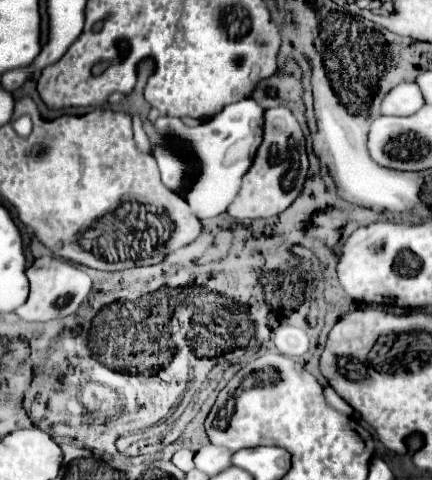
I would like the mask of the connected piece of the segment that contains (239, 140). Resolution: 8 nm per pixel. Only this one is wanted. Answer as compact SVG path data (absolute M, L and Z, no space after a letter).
M246 98L228 104L220 114L212 116L208 122L202 122L194 128L182 124L180 118L170 118L170 116L160 116L156 120L156 128L164 136L172 136L190 144L194 156L200 162L200 178L192 184L192 188L184 194L184 198L194 208L194 212L200 214L200 218L216 218L224 214L238 196L242 178L250 170L254 154L262 144L264 108L252 98Z

